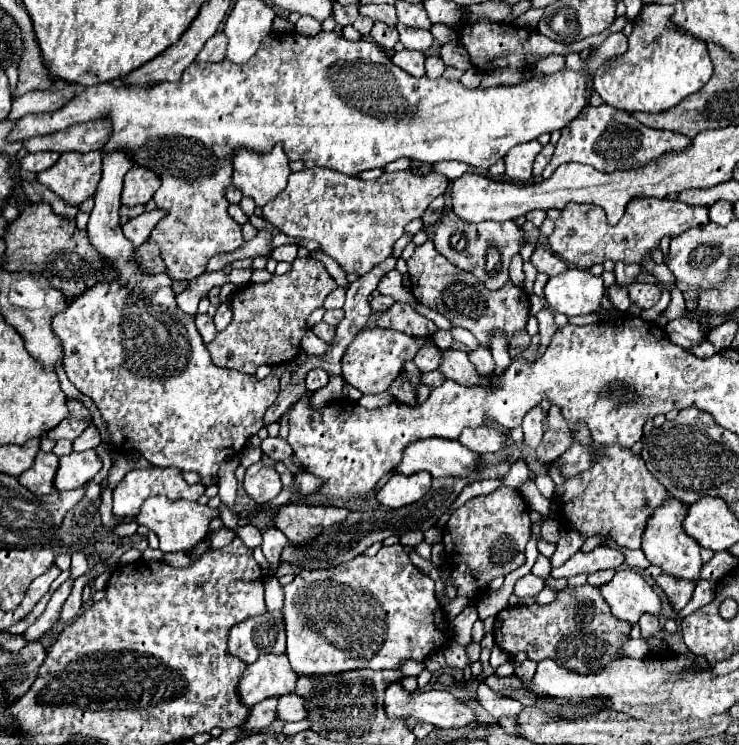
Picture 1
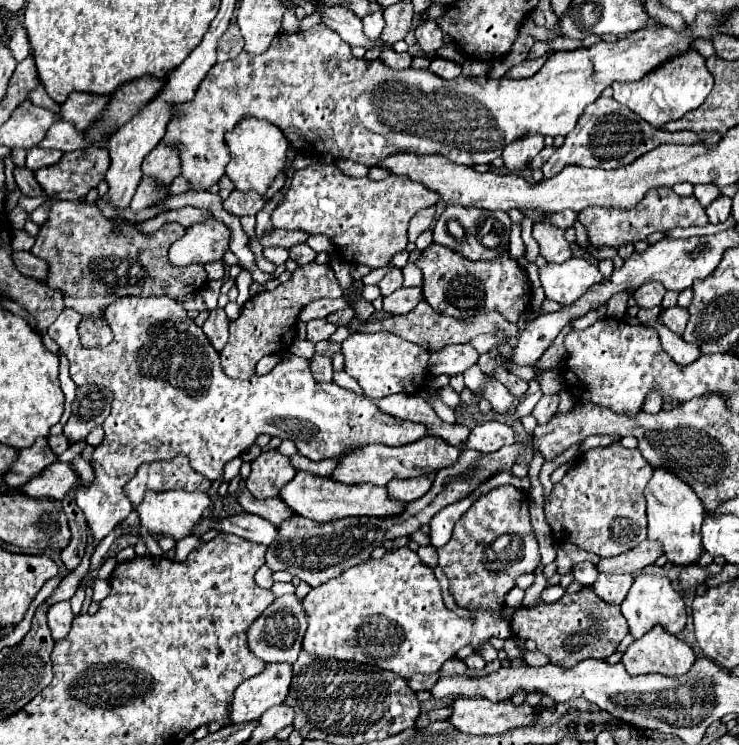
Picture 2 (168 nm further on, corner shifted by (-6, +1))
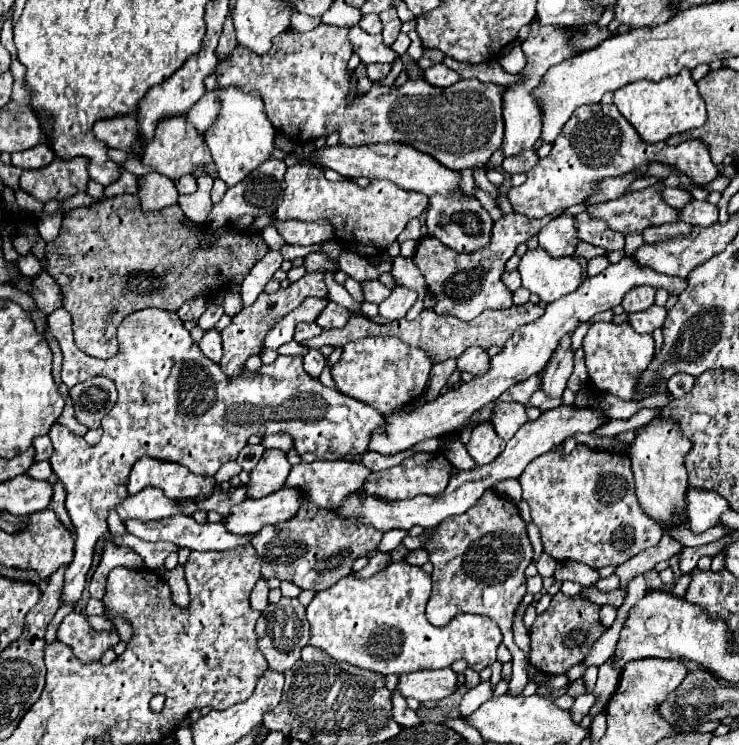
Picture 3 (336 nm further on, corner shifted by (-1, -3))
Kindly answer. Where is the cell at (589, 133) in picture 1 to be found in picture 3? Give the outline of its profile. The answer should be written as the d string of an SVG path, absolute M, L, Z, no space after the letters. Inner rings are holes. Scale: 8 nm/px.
M584 105L568 119L562 133L554 141L554 147L548 157L540 159L538 165L528 171L528 179L520 187L512 187L508 199L516 213L530 219L540 219L566 209L570 205L582 203L588 193L594 189L594 183L604 177L626 175L634 169L646 167L650 161L662 161L678 167L688 177L694 177L694 183L708 183L718 177L716 165L712 165L708 147L704 141L684 141L676 147L660 141L660 145L648 145L640 141L640 135L632 125L620 115L616 105Z

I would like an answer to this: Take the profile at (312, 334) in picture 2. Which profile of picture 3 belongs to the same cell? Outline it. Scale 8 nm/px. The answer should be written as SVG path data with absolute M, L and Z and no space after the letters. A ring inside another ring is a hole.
M300 323L300 325L296 327L296 333L294 333L294 339L302 343L302 341L308 341L308 339L312 339L312 337L320 335L320 333L322 333L320 325L316 325L316 323Z

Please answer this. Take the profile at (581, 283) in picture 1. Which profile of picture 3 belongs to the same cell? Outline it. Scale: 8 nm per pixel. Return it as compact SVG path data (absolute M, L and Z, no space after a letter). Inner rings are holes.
M540 247L526 251L518 271L522 275L522 287L546 303L574 293L582 283L582 265L574 257L552 259Z

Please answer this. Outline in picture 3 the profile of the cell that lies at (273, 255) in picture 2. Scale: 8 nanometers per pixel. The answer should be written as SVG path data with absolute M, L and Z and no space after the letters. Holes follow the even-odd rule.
M284 245L284 247L280 249L280 253L282 253L282 257L284 257L286 261L292 261L292 259L296 259L296 257L306 257L306 255L308 255L308 253L312 253L312 251L320 251L320 245L316 245L316 247Z

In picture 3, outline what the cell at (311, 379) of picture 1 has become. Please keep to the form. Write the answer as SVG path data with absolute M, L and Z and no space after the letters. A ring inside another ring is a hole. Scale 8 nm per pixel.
M310 349L308 355L304 357L304 371L306 371L310 377L318 379L324 367L326 367L326 359L324 359L324 355L322 355L318 349Z

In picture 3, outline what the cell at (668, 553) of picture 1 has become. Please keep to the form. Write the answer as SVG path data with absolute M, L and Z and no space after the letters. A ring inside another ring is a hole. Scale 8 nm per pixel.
M656 417L640 431L640 435L636 435L636 441L632 443L628 453L632 459L636 497L640 501L640 507L652 521L658 521L664 529L688 525L688 515L686 515L688 479L684 467L684 455L688 451L690 451L690 443L686 437L680 435L676 425L668 421L660 421L660 417Z

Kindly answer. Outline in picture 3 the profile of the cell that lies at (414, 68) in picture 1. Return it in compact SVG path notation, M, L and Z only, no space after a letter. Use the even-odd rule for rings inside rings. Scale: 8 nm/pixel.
M374 63L374 65L368 65L366 71L368 71L368 77L370 77L372 81L380 81L380 79L384 79L384 77L390 75L392 65L380 65L380 63Z

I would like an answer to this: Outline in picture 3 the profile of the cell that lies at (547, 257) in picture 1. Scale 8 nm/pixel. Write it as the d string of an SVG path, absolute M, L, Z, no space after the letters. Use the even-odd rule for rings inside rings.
M570 215L554 217L538 233L538 245L544 251L548 251L550 257L568 257L568 255L572 255L578 241L580 239L576 237L574 219Z

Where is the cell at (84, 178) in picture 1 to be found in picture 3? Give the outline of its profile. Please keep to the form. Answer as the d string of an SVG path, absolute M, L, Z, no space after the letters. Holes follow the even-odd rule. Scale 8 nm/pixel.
M56 157L42 169L24 171L20 177L20 187L42 203L50 199L66 199L74 193L86 191L90 181L88 165L90 161L86 157Z

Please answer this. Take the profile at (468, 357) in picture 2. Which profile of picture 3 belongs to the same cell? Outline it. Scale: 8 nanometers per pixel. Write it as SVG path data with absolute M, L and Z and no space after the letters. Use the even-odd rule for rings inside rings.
M480 347L466 349L458 359L456 359L456 369L462 373L472 373L472 375L482 375L488 369L488 353Z

